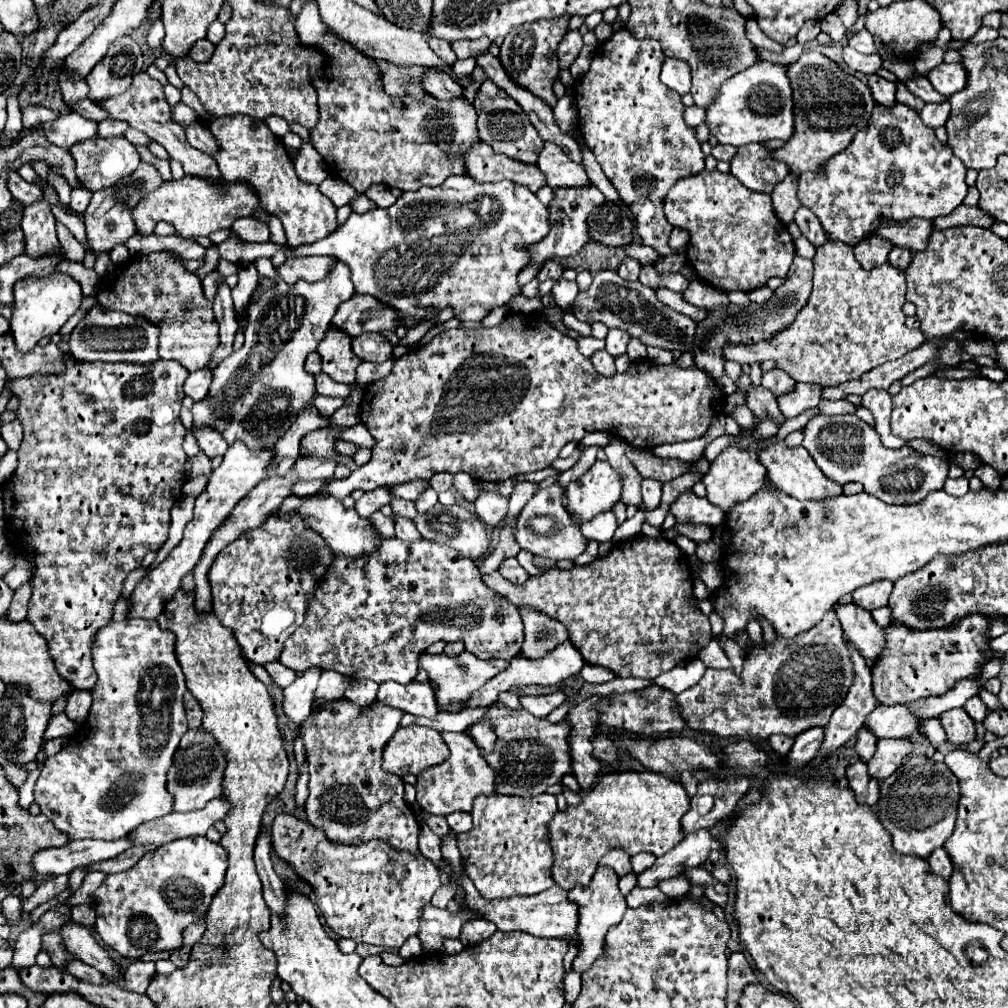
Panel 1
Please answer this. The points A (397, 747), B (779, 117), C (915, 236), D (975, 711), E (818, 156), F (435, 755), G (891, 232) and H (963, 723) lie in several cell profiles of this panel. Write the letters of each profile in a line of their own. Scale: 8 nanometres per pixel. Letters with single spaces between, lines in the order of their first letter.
A F
B
C G
D
E
H

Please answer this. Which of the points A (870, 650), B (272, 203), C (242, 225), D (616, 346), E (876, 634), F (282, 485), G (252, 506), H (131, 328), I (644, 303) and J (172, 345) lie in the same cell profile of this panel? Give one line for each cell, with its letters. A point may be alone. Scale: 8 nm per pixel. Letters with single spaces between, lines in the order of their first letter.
A E
B
C
D
F G
H
I
J

